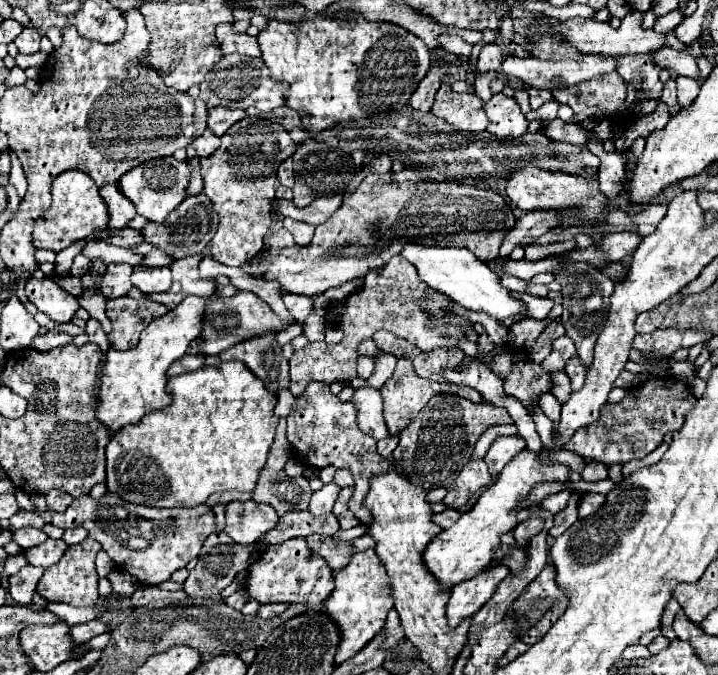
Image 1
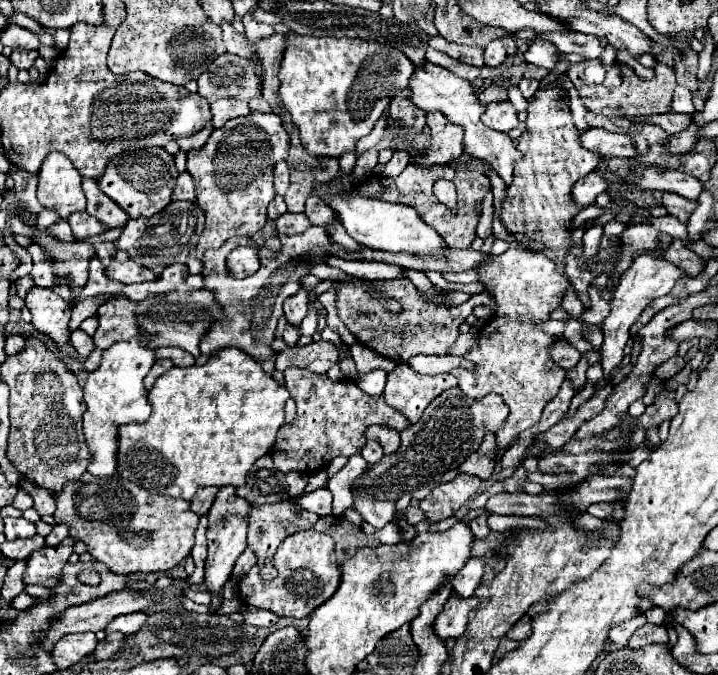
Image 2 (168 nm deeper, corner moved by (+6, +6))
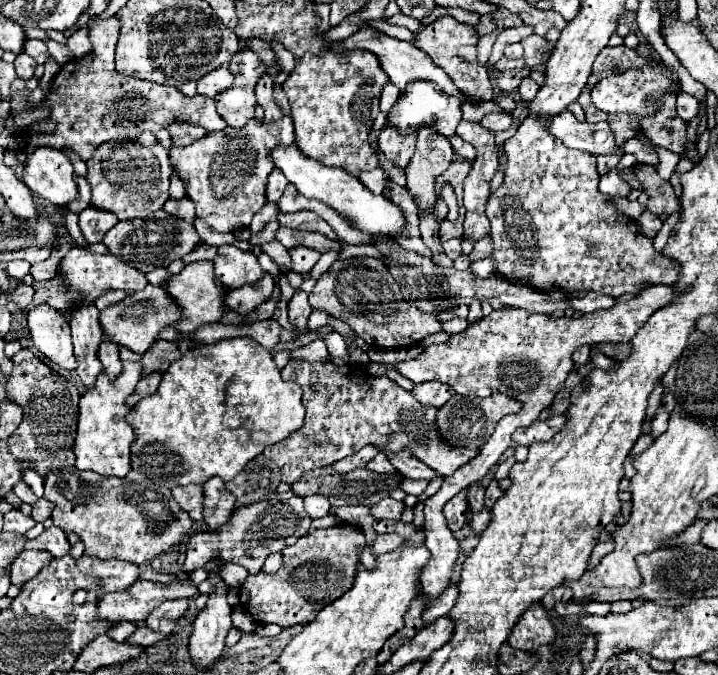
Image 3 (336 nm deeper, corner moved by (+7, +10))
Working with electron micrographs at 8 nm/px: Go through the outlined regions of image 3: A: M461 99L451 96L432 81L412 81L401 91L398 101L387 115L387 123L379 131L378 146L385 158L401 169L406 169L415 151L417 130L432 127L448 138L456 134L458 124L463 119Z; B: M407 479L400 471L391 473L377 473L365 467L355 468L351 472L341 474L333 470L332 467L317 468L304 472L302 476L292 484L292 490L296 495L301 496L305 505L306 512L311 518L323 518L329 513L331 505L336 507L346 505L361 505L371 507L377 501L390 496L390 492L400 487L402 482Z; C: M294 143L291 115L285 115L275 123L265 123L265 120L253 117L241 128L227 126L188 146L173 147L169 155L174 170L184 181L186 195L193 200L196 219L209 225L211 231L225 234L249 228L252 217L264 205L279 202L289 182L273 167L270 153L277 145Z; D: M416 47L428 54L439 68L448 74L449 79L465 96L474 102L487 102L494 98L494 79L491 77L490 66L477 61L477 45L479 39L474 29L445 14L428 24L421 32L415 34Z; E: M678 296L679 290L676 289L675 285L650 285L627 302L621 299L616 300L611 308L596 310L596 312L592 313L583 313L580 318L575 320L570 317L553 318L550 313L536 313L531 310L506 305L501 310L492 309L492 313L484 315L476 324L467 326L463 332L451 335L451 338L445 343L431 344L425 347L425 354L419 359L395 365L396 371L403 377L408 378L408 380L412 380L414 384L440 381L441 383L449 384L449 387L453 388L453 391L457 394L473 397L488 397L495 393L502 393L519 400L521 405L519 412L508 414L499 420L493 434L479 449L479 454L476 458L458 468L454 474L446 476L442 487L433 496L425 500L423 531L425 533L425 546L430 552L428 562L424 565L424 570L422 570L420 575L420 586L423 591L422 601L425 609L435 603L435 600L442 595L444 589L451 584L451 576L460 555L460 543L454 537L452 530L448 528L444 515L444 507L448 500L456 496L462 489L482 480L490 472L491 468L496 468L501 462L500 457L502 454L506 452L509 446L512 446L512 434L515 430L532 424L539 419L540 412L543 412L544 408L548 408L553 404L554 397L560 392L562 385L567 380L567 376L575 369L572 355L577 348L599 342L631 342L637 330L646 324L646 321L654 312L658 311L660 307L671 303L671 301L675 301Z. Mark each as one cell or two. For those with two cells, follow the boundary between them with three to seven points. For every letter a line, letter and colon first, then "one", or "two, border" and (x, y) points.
A: two, border (386, 123), (390, 123), (401, 132), (409, 133), (413, 130), (416, 131)
B: two, border (302, 498), (305, 495), (318, 492), (324, 494), (331, 504)
C: two, border (273, 167), (268, 174), (264, 188), (264, 195), (268, 202)
D: one
E: one

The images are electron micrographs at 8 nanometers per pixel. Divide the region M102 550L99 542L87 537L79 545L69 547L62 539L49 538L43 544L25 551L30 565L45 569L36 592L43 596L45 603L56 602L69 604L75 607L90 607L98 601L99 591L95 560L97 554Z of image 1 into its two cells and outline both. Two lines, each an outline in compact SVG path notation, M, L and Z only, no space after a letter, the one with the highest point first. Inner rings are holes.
M87 537L79 545L73 545L65 551L60 562L51 568L46 568L36 588L36 592L43 596L45 603L56 602L75 607L90 607L98 601L99 591L95 560L102 550L99 542Z
M49 538L43 544L26 550L25 555L30 565L46 569L56 566L69 548L65 540Z

